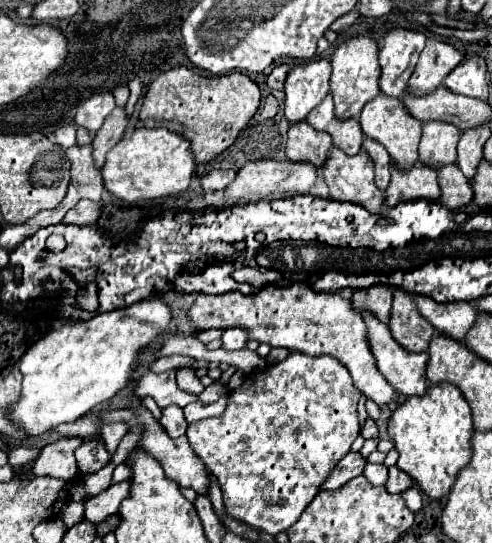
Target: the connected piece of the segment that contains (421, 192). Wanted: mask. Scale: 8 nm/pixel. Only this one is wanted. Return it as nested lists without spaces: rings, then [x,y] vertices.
[[[415,164],[415,168],[403,172],[391,166],[391,182],[385,190],[387,206],[393,208],[405,200],[439,200],[439,184],[435,168]]]

